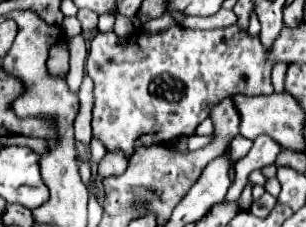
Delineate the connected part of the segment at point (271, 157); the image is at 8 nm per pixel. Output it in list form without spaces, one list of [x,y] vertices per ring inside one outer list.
[[[258,137],[252,145],[252,149],[248,151],[246,157],[238,159],[236,161],[236,179],[234,179],[234,185],[231,185],[226,196],[225,201],[236,201],[246,185],[246,179],[248,175],[254,171],[254,169],[262,169],[266,165],[274,165],[276,161],[276,155],[282,151],[282,147],[270,139],[270,137]]]

